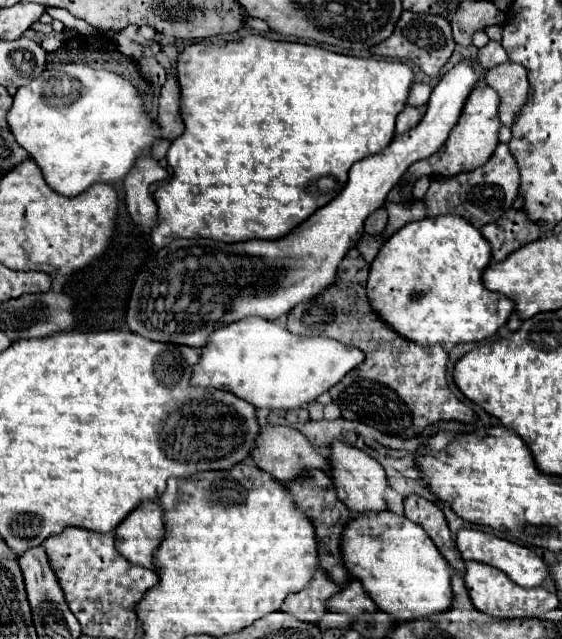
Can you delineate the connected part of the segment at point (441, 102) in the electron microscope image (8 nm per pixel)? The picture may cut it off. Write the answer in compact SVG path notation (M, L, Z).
M467 61L455 65L455 69L451 69L433 89L431 101L427 103L427 113L421 123L413 127L407 135L397 133L395 139L391 139L391 143L379 155L369 155L367 159L355 163L355 167L351 167L349 171L347 187L343 187L343 191L331 203L327 203L327 207L321 207L315 215L311 215L311 219L307 219L307 223L303 223L299 231L291 231L287 239L255 239L245 243L221 243L213 239L175 239L167 247L159 249L155 257L143 267L133 285L127 307L127 329L137 335L145 335L151 341L177 343L199 349L205 345L207 337L221 325L229 325L245 317L263 317L275 321L287 315L297 303L313 299L315 295L325 291L335 281L341 259L347 255L351 245L359 241L365 219L383 205L387 193L399 183L399 179L413 161L431 157L447 141L449 131L451 127L455 127L463 103L475 83L477 71L473 69L473 65L469 65Z

